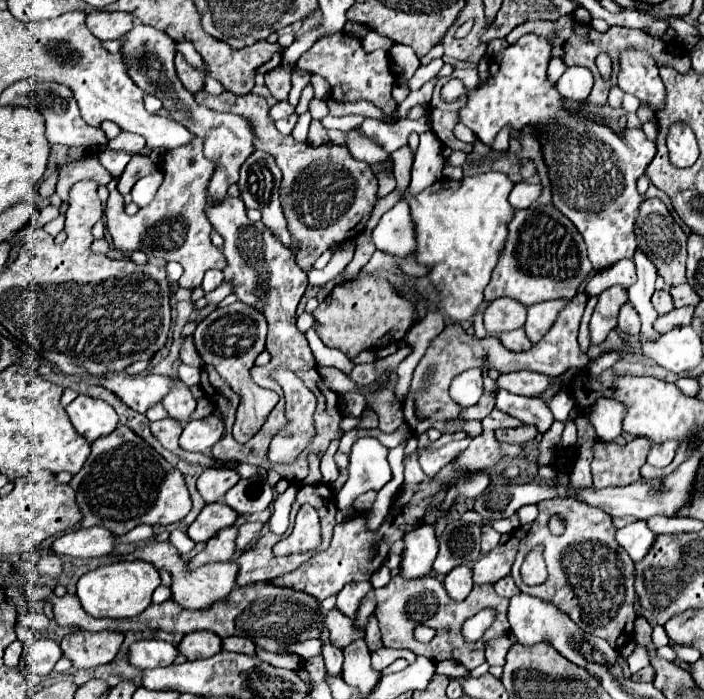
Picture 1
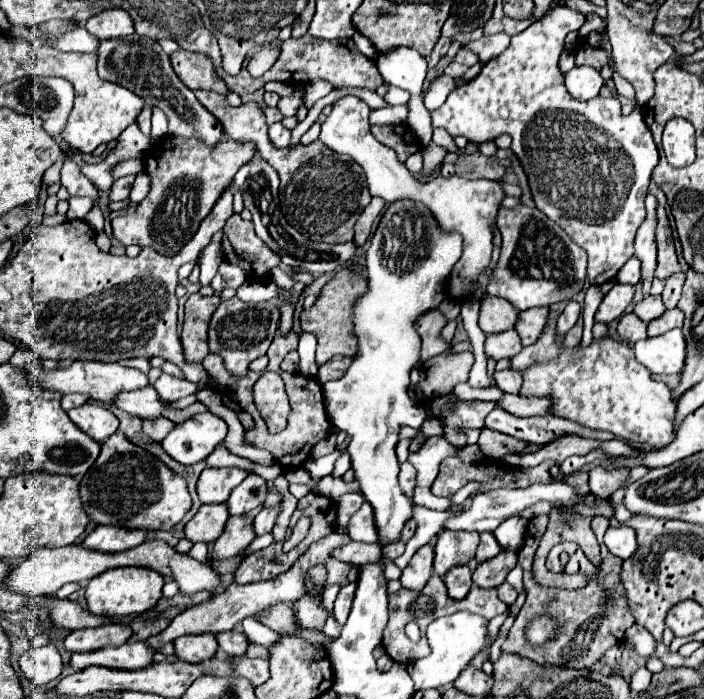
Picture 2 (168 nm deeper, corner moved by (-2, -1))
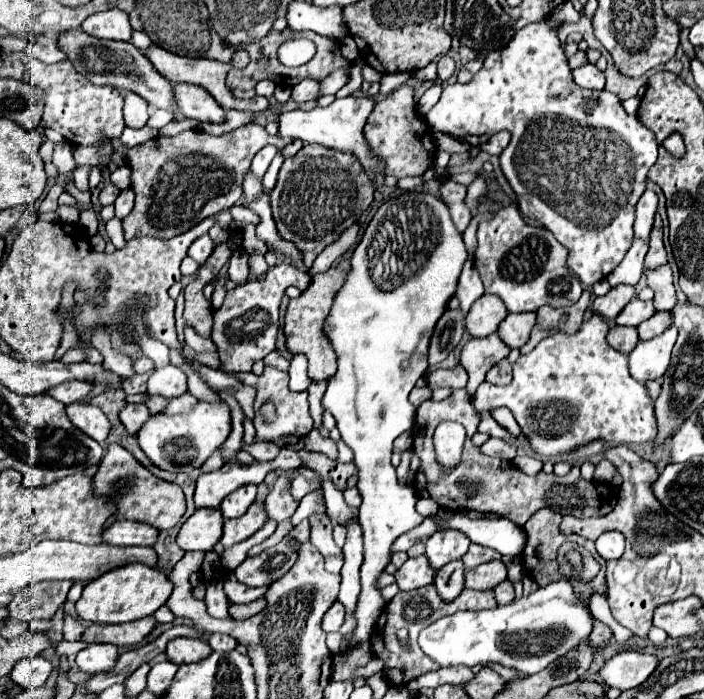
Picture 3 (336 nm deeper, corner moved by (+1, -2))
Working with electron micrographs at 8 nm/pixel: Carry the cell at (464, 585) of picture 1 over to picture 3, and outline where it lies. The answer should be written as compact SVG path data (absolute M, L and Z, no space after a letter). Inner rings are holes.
M457 560L457 562L449 562L449 566L437 570L433 582L437 586L439 596L445 602L453 602L461 594L461 590L465 588L463 578L465 578L465 566L461 560Z

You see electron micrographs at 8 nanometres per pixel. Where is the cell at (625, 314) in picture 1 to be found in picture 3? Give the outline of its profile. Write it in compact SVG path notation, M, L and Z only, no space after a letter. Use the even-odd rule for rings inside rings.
M613 326L609 330L609 334L607 334L607 342L615 350L619 350L623 354L629 354L637 346L637 342L639 342L637 328L633 328L633 326L631 328L629 326Z

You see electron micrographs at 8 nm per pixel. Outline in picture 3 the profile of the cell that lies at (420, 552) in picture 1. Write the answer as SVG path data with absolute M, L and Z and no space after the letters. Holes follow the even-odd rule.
M417 556L417 558L409 558L397 572L397 586L401 590L415 590L421 586L427 586L433 582L435 572L431 570L429 562L425 556Z

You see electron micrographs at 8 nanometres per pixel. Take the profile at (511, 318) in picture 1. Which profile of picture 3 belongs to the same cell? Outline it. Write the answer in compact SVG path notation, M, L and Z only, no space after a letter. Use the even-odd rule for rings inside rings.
M483 294L479 300L473 302L473 306L465 318L467 330L475 338L495 334L499 328L499 322L505 320L505 316L507 316L507 310L505 310L505 304L501 302L501 298L497 298L493 294Z

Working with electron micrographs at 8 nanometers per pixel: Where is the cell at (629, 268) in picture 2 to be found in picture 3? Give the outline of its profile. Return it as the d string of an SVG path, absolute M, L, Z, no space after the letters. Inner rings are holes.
M635 238L633 246L625 254L623 262L609 274L607 282L611 286L617 286L617 284L633 284L635 286L643 274L643 260L645 260L647 250L649 250L649 246L645 242L641 242L639 238Z

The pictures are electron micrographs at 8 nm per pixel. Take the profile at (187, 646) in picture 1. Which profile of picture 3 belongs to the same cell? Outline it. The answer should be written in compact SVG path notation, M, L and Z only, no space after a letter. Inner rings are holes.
M175 638L167 644L167 658L177 664L193 664L197 660L203 660L211 654L213 650L207 646L207 642L203 638Z

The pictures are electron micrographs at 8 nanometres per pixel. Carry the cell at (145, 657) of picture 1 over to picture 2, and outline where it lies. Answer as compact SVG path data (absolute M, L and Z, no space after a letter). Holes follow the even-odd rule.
M138 641L138 643L124 643L118 647L106 645L96 651L74 653L70 659L70 667L86 669L86 667L98 665L98 667L108 667L108 669L134 671L134 669L144 669L144 665L150 665L152 657L154 653L148 651L146 643Z

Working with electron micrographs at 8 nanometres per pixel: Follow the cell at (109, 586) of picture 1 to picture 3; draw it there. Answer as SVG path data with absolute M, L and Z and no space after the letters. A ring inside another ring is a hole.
M131 564L131 566L105 572L103 576L89 582L83 588L83 594L77 602L77 612L83 620L99 622L99 624L133 622L133 620L151 616L159 606L163 606L171 590L173 590L173 584L161 570L149 568L145 564Z

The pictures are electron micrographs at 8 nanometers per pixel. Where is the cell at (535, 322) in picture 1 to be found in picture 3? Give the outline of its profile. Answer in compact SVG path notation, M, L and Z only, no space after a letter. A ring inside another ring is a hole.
M507 314L507 318L501 322L497 334L509 348L521 348L535 326L535 314Z

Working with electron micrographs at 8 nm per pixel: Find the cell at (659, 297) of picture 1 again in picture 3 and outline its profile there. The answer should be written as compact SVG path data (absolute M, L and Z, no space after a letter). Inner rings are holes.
M633 298L633 300L621 310L621 314L615 318L615 322L617 322L619 326L639 326L639 324L645 322L647 318L651 318L655 312L657 312L657 310L655 310L655 306L653 306L651 300L643 302L643 300L639 300L639 298Z

